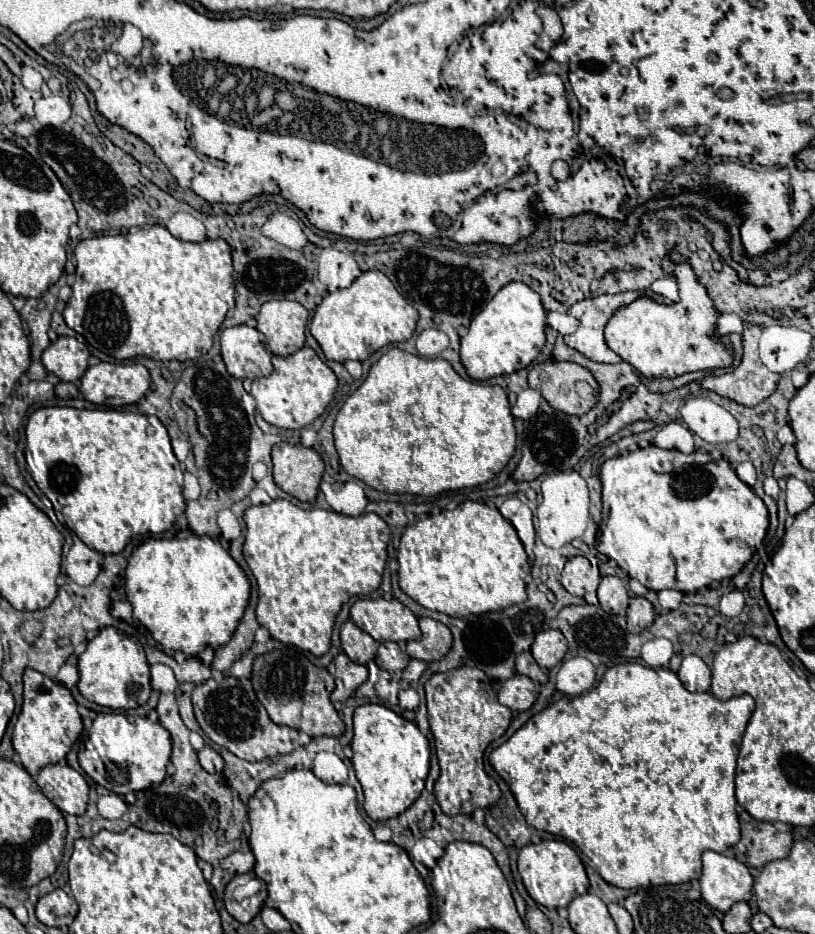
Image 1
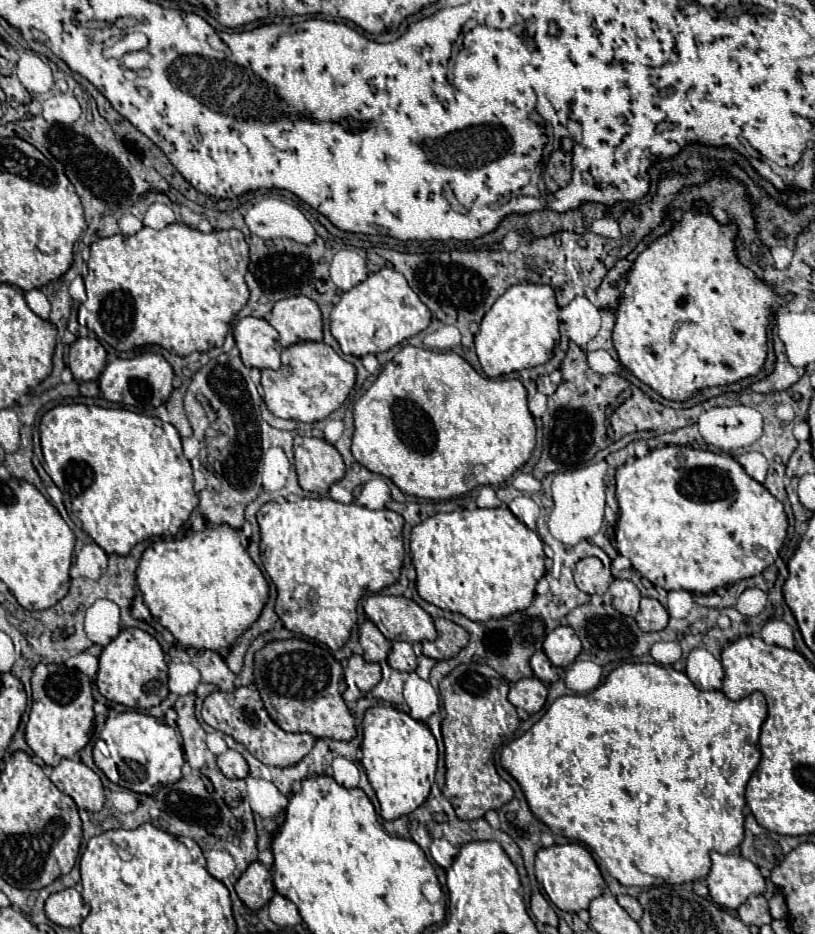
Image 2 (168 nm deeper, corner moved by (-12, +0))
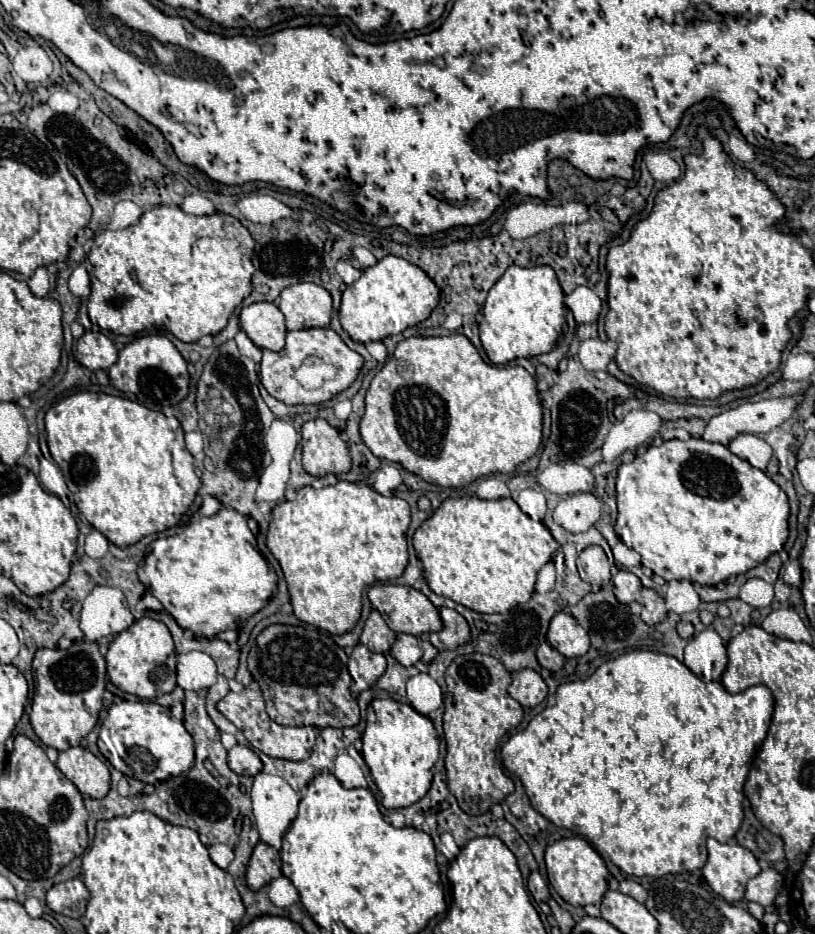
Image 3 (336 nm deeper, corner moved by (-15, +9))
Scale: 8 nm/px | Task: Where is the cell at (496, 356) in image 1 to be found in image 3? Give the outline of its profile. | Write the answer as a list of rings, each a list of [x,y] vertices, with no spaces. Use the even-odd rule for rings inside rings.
[[[510,266],[496,286],[492,286],[484,304],[484,318],[480,322],[484,352],[494,364],[506,364],[516,358],[530,358],[550,352],[566,328],[564,312],[564,292],[550,266]]]

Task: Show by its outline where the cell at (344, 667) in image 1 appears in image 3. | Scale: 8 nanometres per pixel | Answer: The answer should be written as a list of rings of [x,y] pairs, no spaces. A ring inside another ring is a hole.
[[[358,644],[349,657],[347,668],[353,678],[351,693],[357,696],[376,684],[387,668],[387,660],[383,654],[370,652],[364,644]]]

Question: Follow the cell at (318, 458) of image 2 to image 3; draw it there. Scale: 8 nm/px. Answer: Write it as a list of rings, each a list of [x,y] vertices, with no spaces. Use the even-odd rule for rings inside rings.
[[[322,418],[302,424],[302,466],[312,476],[346,474],[352,466],[340,432]]]

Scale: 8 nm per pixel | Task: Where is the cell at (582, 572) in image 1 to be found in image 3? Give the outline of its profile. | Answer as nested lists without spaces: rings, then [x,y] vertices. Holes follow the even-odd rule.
[[[588,546],[580,552],[578,572],[580,572],[582,580],[586,580],[594,586],[602,586],[602,584],[610,582],[610,570],[612,570],[610,560],[600,546]]]

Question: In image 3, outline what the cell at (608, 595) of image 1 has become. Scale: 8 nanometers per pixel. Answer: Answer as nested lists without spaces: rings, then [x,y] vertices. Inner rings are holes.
[[[614,570],[614,576],[612,576],[612,582],[614,582],[614,594],[620,602],[624,604],[630,604],[630,602],[640,602],[642,600],[642,582],[636,574],[628,572],[628,570]]]

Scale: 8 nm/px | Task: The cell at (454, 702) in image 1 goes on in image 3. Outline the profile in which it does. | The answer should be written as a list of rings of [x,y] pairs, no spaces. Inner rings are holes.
[[[466,654],[452,660],[446,670],[446,694],[444,694],[444,736],[446,740],[446,774],[448,790],[456,796],[460,808],[466,814],[478,816],[490,810],[492,804],[502,802],[512,790],[512,780],[496,764],[496,746],[498,740],[512,728],[522,722],[522,706],[508,694],[510,672],[504,664],[486,654]]]

